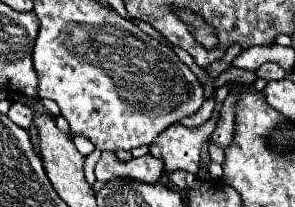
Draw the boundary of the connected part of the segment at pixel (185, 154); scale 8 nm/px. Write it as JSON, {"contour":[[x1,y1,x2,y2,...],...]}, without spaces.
{"contour":[[217,101,215,111,211,119,199,127,187,129,181,123,175,123,167,127,151,145,151,155,163,161,163,169,167,173,173,171,189,171,197,173,199,171,199,159,201,159,201,147,209,141,215,123,219,119,219,109,221,103]]}

